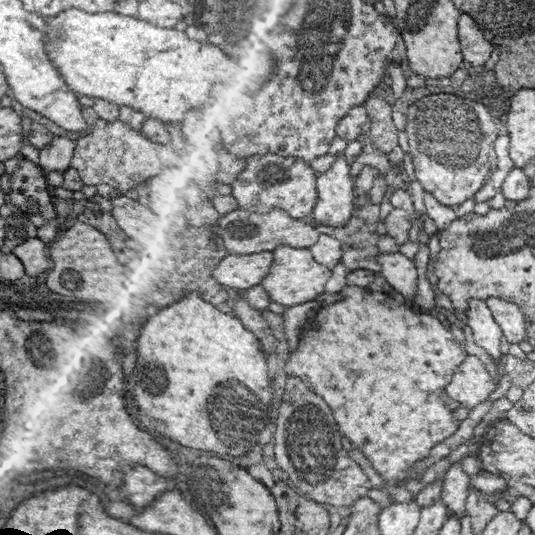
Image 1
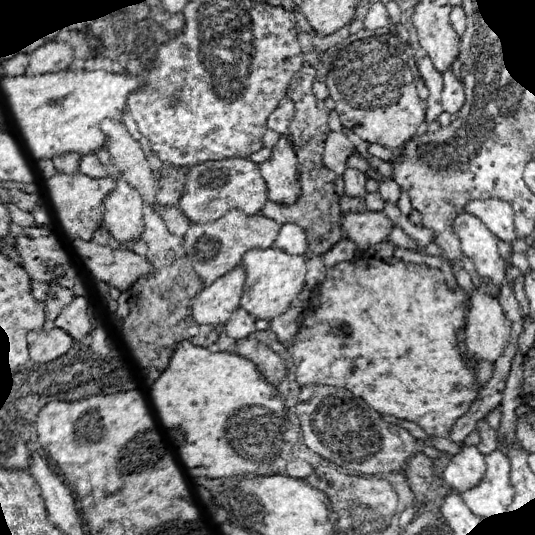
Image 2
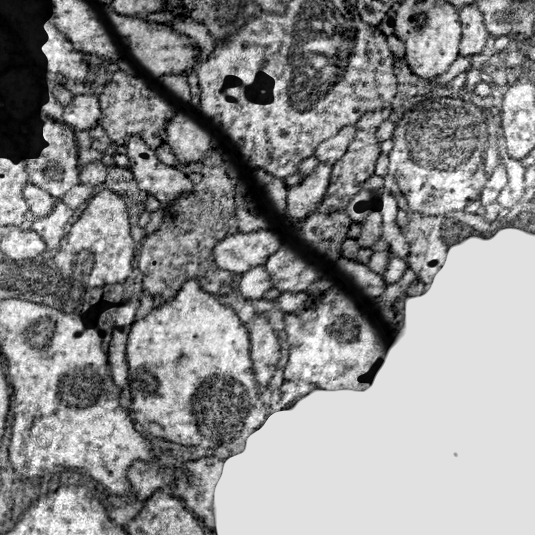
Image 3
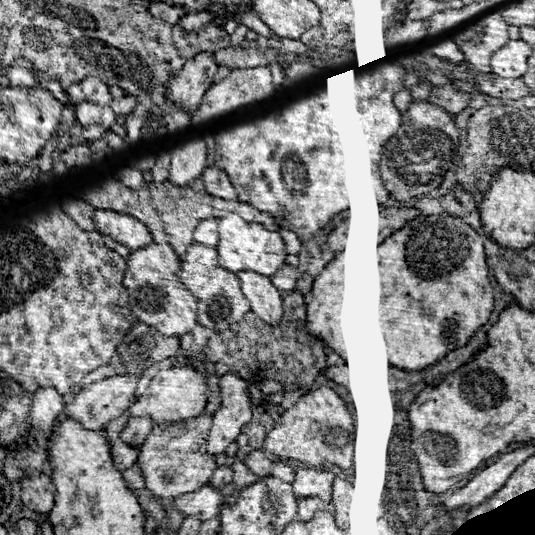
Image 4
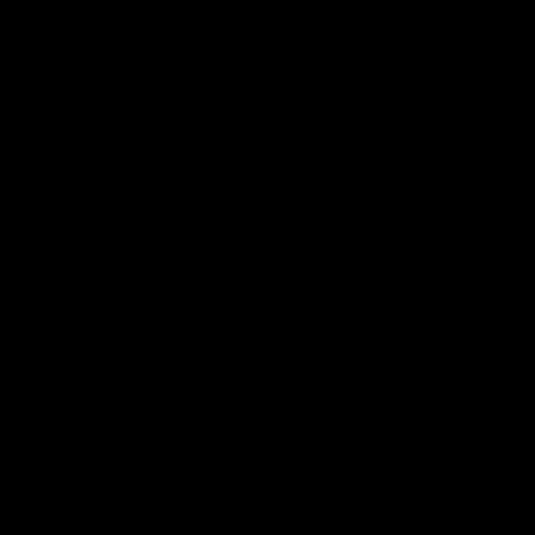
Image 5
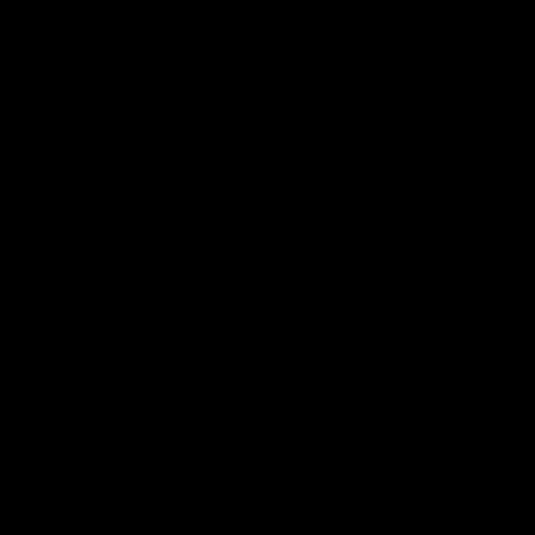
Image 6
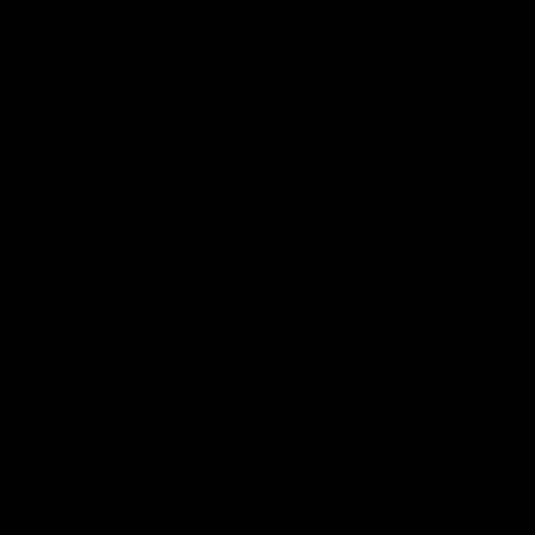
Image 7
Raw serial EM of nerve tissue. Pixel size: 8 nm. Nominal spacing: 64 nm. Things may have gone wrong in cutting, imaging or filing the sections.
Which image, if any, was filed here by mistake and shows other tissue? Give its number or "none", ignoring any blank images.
none

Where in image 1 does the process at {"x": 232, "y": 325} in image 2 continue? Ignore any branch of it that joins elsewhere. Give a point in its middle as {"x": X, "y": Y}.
{"x": 258, "y": 298}

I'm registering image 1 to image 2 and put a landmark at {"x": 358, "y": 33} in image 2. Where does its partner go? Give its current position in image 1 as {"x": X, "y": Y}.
{"x": 451, "y": 85}

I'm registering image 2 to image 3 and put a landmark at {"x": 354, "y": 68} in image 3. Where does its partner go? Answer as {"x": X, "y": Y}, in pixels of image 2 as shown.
{"x": 263, "y": 46}

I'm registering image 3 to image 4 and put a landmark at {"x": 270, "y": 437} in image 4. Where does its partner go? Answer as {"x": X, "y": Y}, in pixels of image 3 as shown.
{"x": 111, "y": 195}

